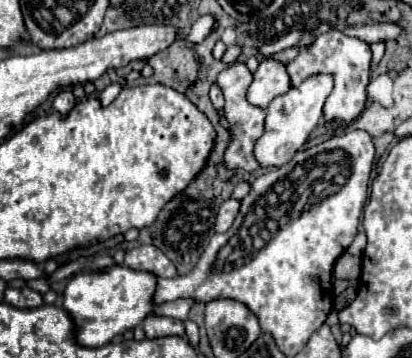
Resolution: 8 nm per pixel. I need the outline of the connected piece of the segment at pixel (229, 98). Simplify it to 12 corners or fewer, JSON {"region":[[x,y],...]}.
{"region":[[244,62],[224,68],[218,86],[234,140],[228,168],[254,172],[256,140],[266,112],[246,100],[252,72]]}

